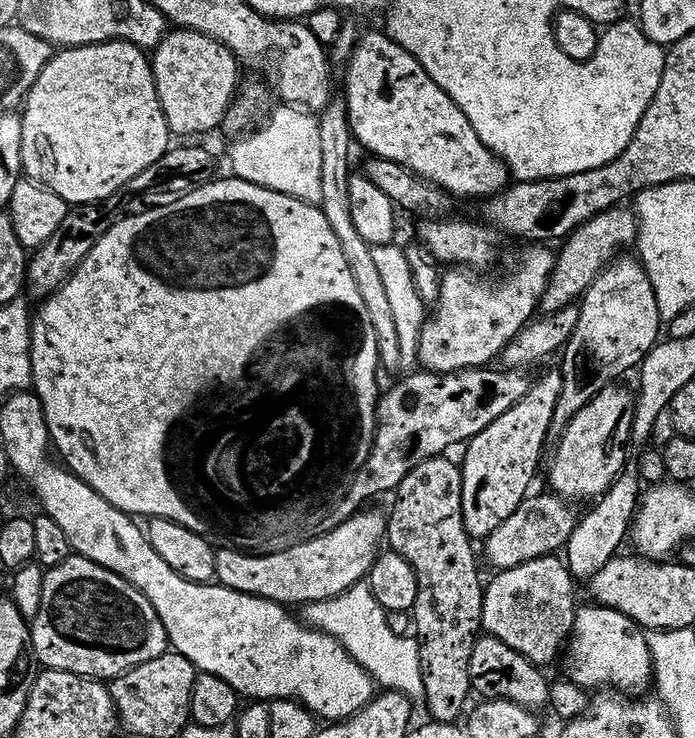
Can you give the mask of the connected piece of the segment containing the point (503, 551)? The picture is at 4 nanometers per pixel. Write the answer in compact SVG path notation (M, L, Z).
M555 494L547 495L536 496L533 500L532 497L525 499L518 510L514 510L514 514L510 514L510 518L506 518L506 522L502 522L502 526L488 536L486 547L493 569L522 566L531 560L559 553L565 547L572 532L578 528L578 519L572 513L573 505L567 499Z

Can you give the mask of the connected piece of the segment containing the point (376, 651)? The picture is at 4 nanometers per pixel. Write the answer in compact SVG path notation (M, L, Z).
M353 591L351 594L336 597L335 600L326 600L319 605L320 618L315 627L321 632L341 634L351 624L356 624L356 648L354 655L362 667L367 668L373 681L382 688L401 692L415 703L423 703L425 698L424 675L421 670L421 643L417 637L399 636L392 628L382 626L376 597L371 591Z

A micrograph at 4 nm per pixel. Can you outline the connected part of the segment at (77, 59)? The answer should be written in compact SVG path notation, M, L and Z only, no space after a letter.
M97 46L94 48L65 48L57 51L44 65L43 72L37 78L36 84L32 87L30 95L27 97L28 109L22 112L24 122L24 145L22 146L22 158L24 159L23 175L28 176L29 181L35 182L37 185L43 186L49 192L58 194L58 198L62 198L69 206L76 204L100 204L103 200L111 198L115 192L120 192L128 183L139 181L140 176L144 172L150 170L150 166L154 166L160 159L170 151L170 133L168 123L166 122L166 114L162 110L162 102L160 96L156 92L156 82L151 75L143 76L140 72L135 72L130 65L124 60L119 60L114 53L108 52L107 47Z

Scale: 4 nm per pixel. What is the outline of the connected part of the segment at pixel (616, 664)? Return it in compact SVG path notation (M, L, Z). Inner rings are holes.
M591 607L575 613L574 627L563 657L564 668L568 671L565 672L567 679L585 690L608 690L613 684L621 688L616 689L621 693L640 692L648 683L651 685L654 680L654 661L648 648L648 636L634 627L630 617L615 612L613 608Z

